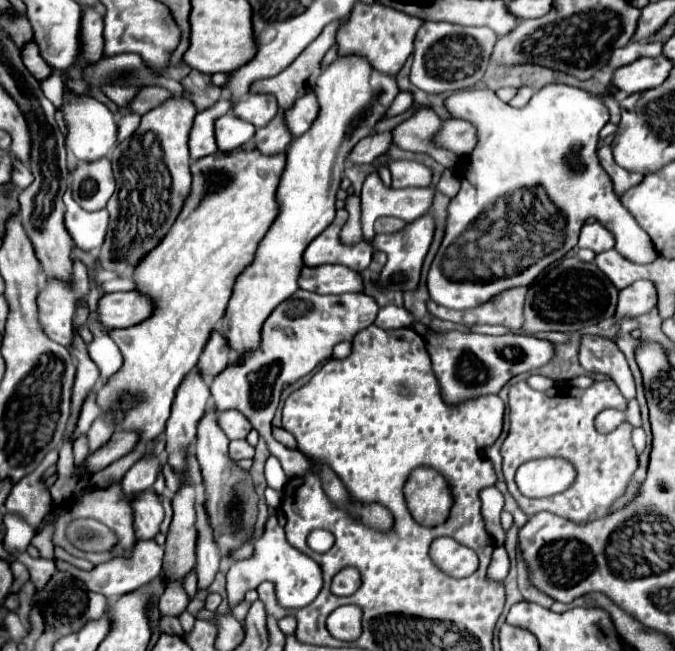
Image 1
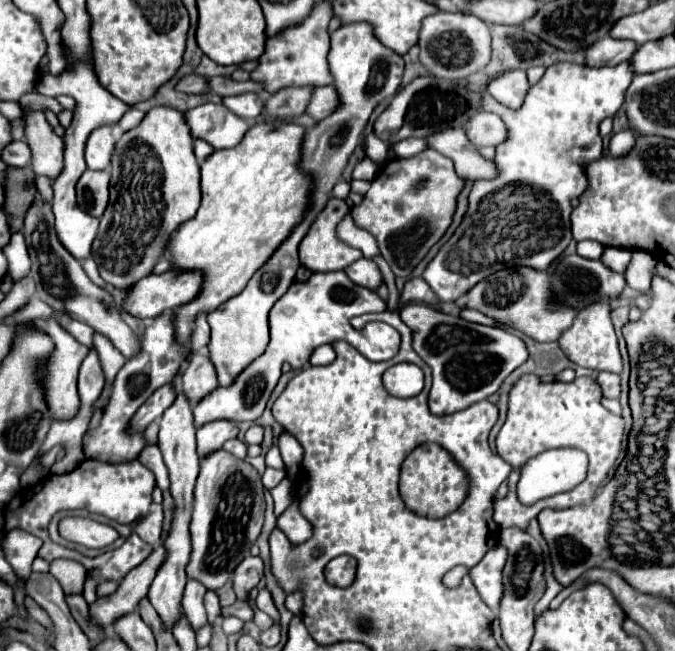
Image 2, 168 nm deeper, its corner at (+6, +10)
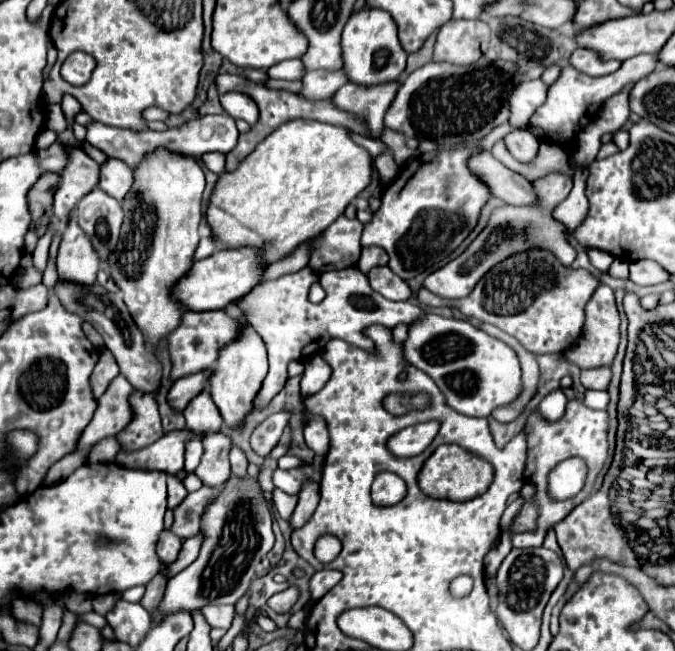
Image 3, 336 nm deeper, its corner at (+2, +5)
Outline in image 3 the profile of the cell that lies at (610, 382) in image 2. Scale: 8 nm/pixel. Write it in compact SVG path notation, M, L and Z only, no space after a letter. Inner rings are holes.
M609 367L581 371L581 385L585 389L607 389L609 379L611 379L611 369Z

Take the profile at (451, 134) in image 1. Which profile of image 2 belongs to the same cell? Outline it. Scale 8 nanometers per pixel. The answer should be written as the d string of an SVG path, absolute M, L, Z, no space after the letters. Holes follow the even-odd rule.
M477 112L477 116L465 124L465 134L475 146L497 146L507 138L507 128L499 116Z

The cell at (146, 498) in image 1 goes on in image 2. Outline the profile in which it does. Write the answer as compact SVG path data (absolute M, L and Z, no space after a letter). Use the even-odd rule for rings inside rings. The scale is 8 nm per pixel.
M151 504L149 512L141 520L137 520L137 524L131 524L131 532L141 536L147 544L155 544L161 538L161 522L163 522L161 504Z

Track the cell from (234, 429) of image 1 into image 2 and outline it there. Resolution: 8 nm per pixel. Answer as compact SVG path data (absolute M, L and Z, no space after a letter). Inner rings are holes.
M213 420L209 424L203 424L197 430L197 452L199 456L207 456L223 446L225 440L235 438L239 434L239 428L231 420Z

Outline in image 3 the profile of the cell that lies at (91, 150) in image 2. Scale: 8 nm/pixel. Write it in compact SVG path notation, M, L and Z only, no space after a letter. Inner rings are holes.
M109 159L105 165L101 165L99 189L109 193L109 197L121 203L125 199L125 193L129 193L131 185L133 185L133 171L127 165L123 165L123 161Z

